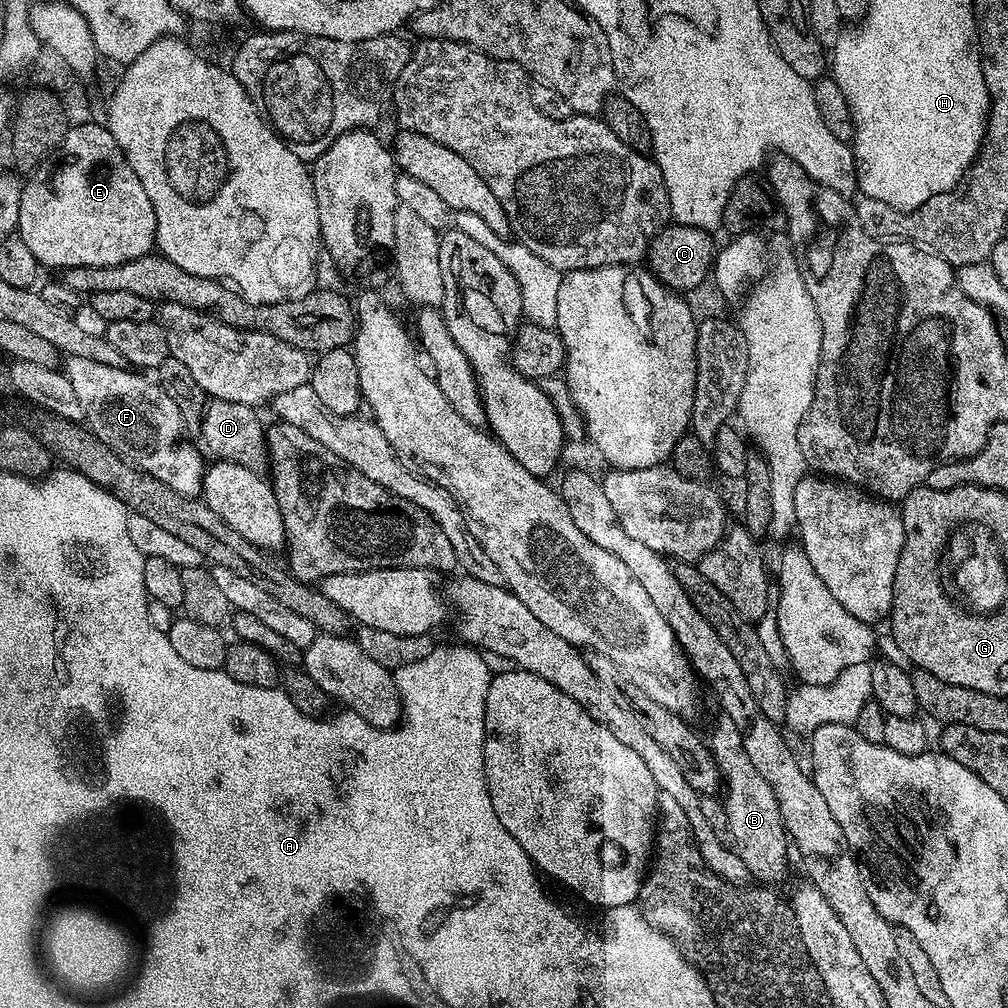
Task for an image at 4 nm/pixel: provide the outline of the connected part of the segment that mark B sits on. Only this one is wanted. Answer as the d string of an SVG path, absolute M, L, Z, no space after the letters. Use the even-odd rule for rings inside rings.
M720 718L716 729L712 732L712 737L707 737L706 743L712 749L712 757L716 759L716 765L726 788L728 784L728 793L724 796L724 812L728 815L728 832L732 835L733 841L731 840L731 843L734 845L734 850L742 858L742 862L746 862L749 877L755 878L757 876L760 879L757 881L760 882L782 879L784 871L788 868L790 837L780 817L780 807L774 798L774 790L770 790L766 778L762 778L762 774L758 774L758 769L750 763L750 758L746 755L746 746L742 746L742 734L738 734L734 722Z

